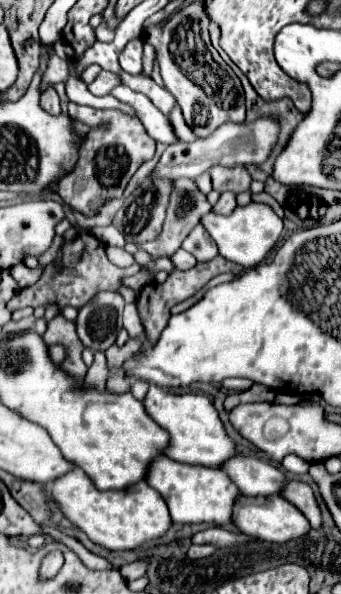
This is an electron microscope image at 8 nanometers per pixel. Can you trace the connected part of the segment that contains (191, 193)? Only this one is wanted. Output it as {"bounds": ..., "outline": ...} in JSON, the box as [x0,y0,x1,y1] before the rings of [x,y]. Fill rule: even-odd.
{"bounds":[144,178,212,256],"outline":[[[180,178],[172,182],[172,192],[166,210],[164,228],[154,242],[146,242],[144,248],[152,256],[172,256],[182,240],[192,232],[192,228],[200,222],[200,218],[212,210],[206,194],[202,194],[194,180]]]}

